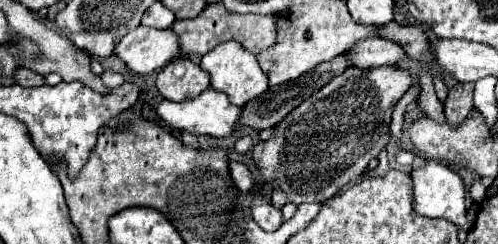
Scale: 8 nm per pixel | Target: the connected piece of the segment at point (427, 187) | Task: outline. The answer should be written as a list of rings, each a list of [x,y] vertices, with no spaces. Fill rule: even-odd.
[[[425,161],[423,167],[409,173],[413,189],[413,209],[423,217],[443,217],[453,221],[457,227],[467,227],[467,207],[465,207],[465,189],[461,177],[449,167],[437,161]]]

